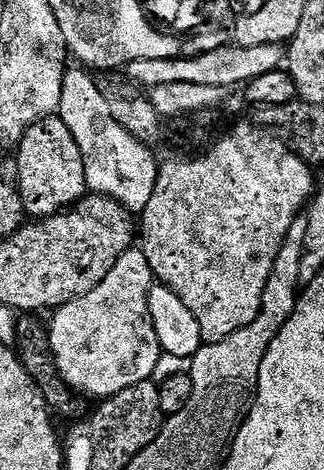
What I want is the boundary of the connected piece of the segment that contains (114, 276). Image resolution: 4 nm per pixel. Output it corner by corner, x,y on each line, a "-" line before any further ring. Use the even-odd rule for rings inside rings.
131,247
119,255
119,263
107,271
107,279
103,279
99,287
55,310
52,314
53,322
48,322
47,325
49,352
57,367
57,376
70,389
86,398
108,399
127,387
134,387
135,384
152,378
162,355
161,344
155,335
149,314
149,293
154,284
153,269
147,263
147,255
139,247

